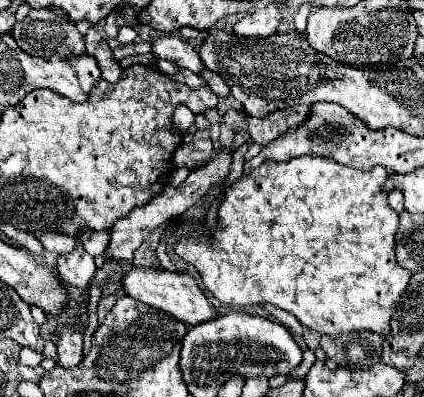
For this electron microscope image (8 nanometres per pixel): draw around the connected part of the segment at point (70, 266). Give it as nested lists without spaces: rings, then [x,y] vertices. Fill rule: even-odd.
[[[78,241],[74,251],[60,255],[58,273],[68,285],[78,287],[78,289],[88,289],[88,283],[90,283],[92,275],[96,273],[94,257],[90,253],[86,253]]]

